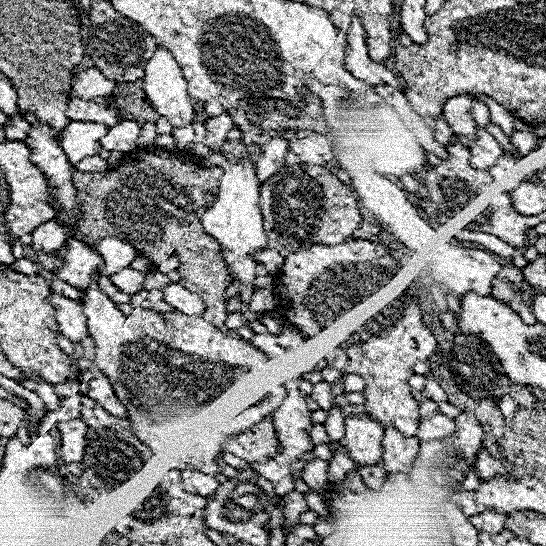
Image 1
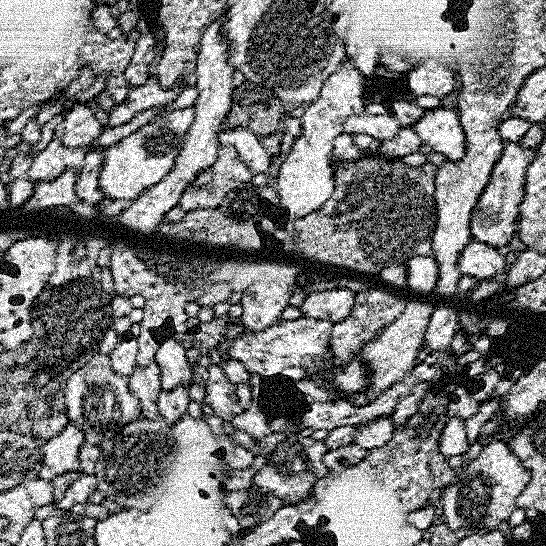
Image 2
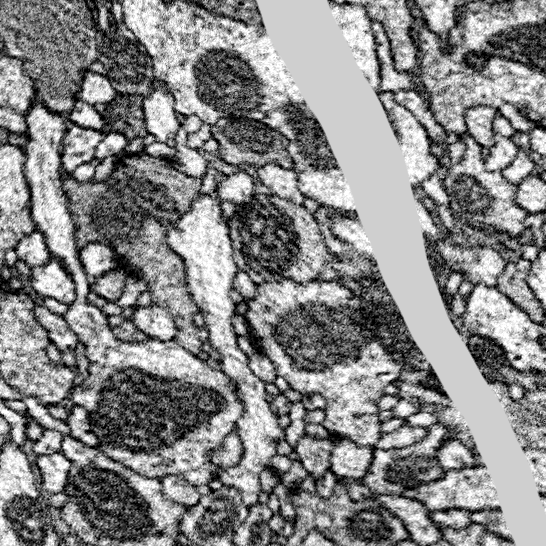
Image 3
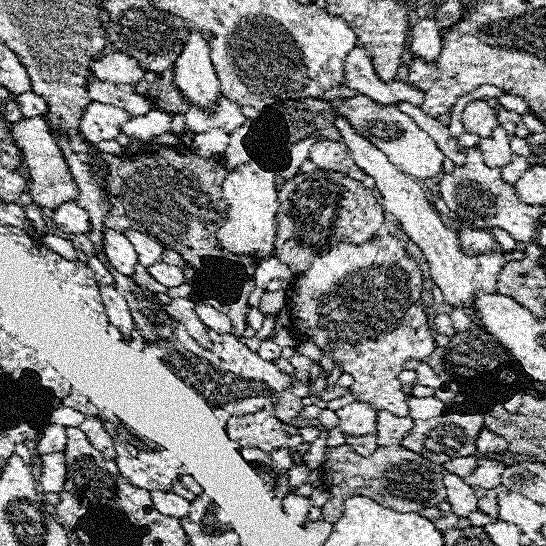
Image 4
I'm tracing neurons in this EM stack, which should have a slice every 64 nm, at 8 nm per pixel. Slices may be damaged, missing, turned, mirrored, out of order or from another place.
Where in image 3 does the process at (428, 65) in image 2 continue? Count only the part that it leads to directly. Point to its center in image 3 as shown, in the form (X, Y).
(95, 89)

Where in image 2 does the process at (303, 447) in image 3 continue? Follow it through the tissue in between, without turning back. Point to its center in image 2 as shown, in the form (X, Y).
(170, 359)

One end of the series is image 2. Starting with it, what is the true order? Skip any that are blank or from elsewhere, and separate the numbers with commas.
2, 4, 1, 3

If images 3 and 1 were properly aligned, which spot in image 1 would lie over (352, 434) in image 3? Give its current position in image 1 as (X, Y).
(396, 422)

